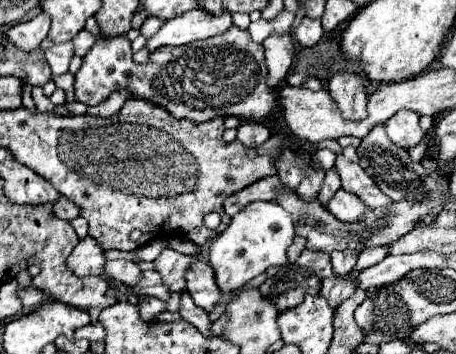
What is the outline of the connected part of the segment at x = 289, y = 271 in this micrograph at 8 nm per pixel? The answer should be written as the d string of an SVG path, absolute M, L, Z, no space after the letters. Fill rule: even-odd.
M305 249L295 263L287 263L275 277L269 277L259 291L267 301L275 303L279 311L293 309L303 303L305 293L319 293L321 281L331 277L331 259L325 251Z

